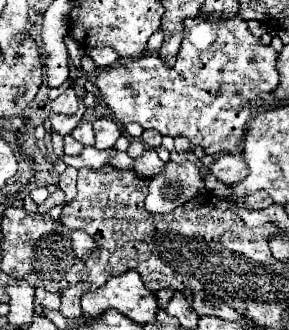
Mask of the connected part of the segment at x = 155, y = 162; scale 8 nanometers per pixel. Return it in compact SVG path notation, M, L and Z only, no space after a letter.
M146 148L146 150L142 152L142 156L138 156L136 162L134 162L136 174L138 174L138 176L146 176L146 178L152 178L152 176L160 174L164 166L166 166L166 164L158 158L156 150L152 150L152 148Z

